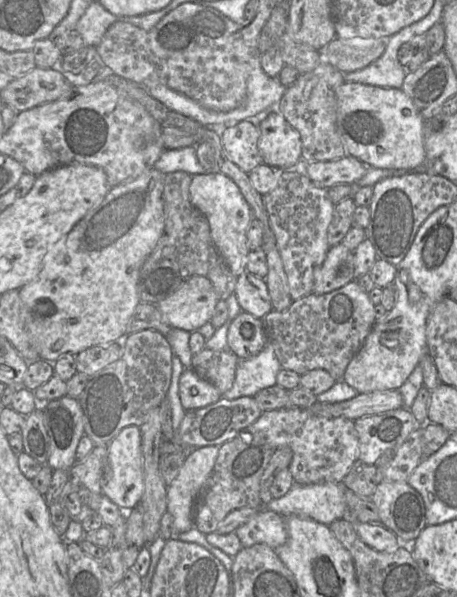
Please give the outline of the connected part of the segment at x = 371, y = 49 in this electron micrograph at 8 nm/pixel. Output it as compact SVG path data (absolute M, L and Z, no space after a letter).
M390 37L334 38L323 51L323 58L342 73L361 70L377 60L385 51Z

